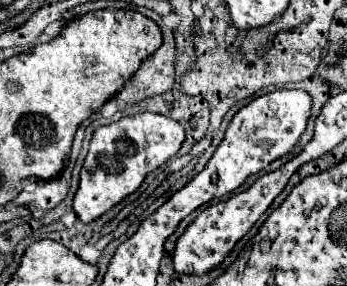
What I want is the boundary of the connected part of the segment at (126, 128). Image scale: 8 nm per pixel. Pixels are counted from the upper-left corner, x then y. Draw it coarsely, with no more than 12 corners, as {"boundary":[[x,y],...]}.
{"boundary":[[157,113],[97,127],[73,201],[91,223],[177,155]]}

